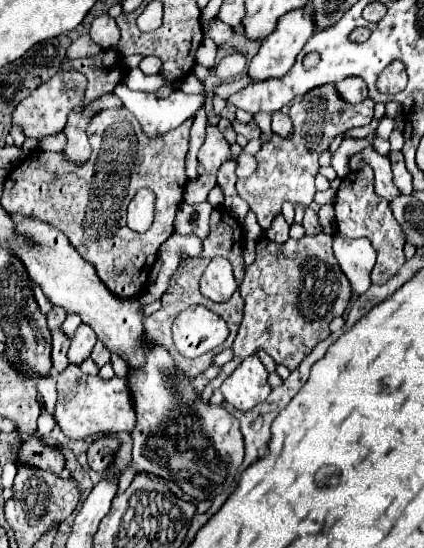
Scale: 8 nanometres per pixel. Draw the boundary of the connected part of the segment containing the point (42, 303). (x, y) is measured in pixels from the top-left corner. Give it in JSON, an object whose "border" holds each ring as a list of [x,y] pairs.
{"border":[[[34,285],[34,287],[36,288],[33,288],[33,293],[38,303],[38,307],[40,311],[46,315],[49,311],[51,311],[54,305],[49,301],[49,299],[47,299],[47,297],[44,296],[41,287],[39,287],[38,285]]]}

